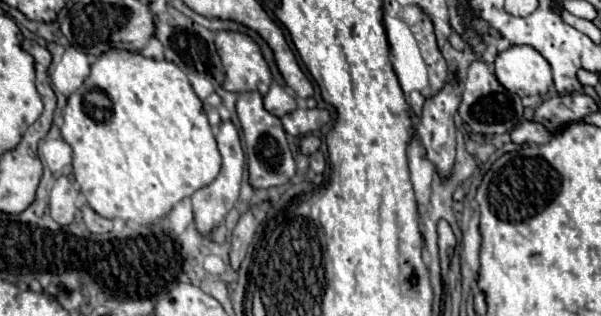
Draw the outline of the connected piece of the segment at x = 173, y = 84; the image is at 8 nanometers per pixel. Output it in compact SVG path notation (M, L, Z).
M110 48L106 50L104 54L100 54L96 58L96 62L90 66L90 74L88 78L84 80L82 88L78 88L70 98L68 98L68 104L66 104L66 110L64 110L64 124L60 128L62 132L62 138L72 146L74 150L74 156L72 156L72 166L74 166L74 176L76 176L76 182L80 184L80 190L82 194L86 196L86 202L104 218L122 218L126 222L138 222L138 224L150 224L162 216L166 216L182 198L186 196L192 196L198 188L210 184L218 172L220 172L220 152L218 152L218 146L216 146L216 138L212 134L212 128L208 124L208 118L206 118L206 112L202 108L202 102L200 98L196 96L196 92L192 90L186 74L174 64L174 62L168 62L168 60L152 60L152 58L146 58L142 56L140 52L130 52L130 50L120 50L120 48Z

